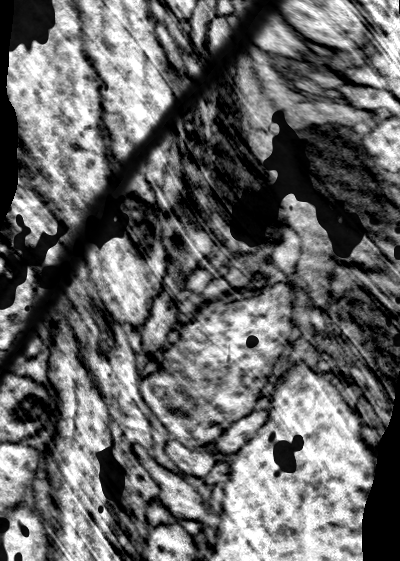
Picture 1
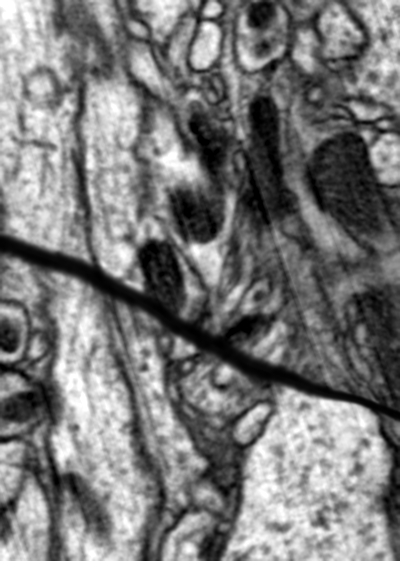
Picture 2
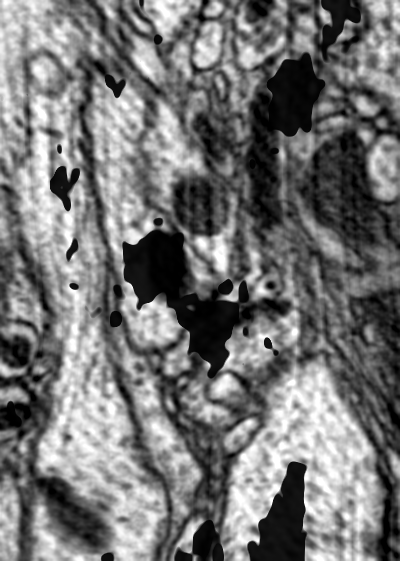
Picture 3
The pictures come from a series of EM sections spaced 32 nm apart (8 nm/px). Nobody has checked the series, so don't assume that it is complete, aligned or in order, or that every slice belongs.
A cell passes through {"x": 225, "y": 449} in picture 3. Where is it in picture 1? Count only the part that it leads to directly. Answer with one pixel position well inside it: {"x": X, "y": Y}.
{"x": 238, "y": 434}

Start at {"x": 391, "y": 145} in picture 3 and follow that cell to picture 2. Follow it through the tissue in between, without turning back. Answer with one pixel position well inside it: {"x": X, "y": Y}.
{"x": 390, "y": 159}

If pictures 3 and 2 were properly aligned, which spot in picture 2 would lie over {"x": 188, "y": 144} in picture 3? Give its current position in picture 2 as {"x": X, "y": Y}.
{"x": 185, "y": 146}

